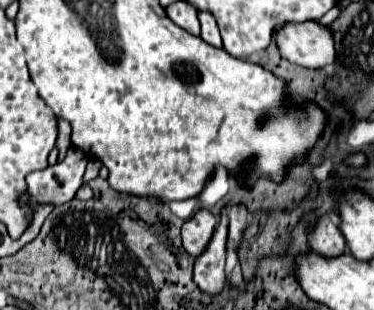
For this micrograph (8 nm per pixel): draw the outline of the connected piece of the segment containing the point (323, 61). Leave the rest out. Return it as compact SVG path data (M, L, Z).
M317 20L307 22L285 22L273 40L281 58L303 68L325 68L335 62L335 44L331 28Z

